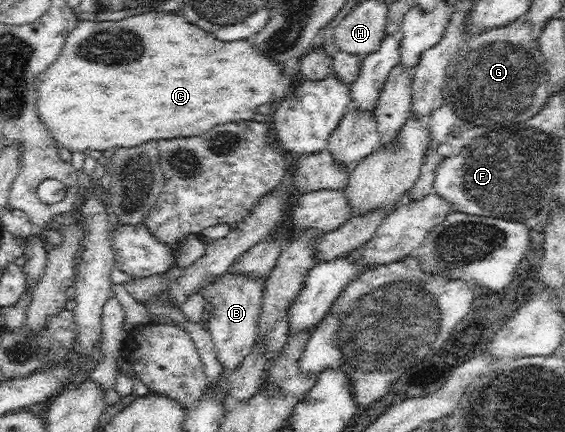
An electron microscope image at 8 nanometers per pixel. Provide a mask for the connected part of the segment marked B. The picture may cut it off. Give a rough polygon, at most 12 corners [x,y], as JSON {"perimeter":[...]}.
{"perimeter":[[227,272],[199,293],[225,371],[260,337],[265,277]]}

